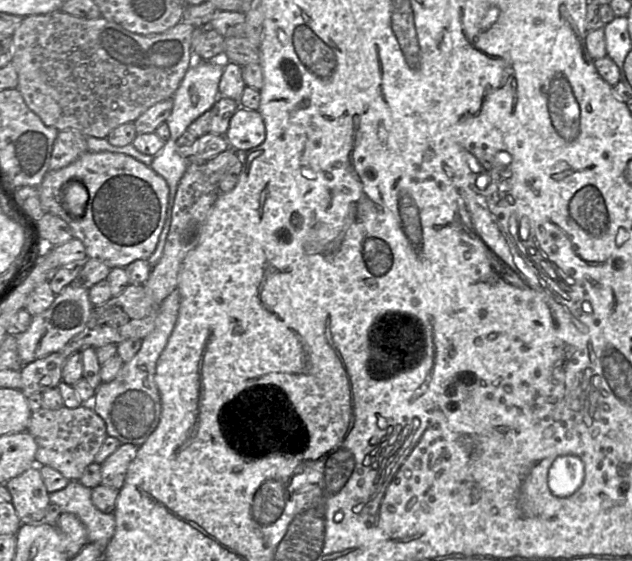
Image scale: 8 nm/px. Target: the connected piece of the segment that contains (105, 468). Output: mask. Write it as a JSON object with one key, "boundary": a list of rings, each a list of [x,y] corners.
{"boundary":[[[121,444],[101,464],[101,485],[120,490],[125,482],[130,463],[136,457],[138,447],[133,444]]]}

